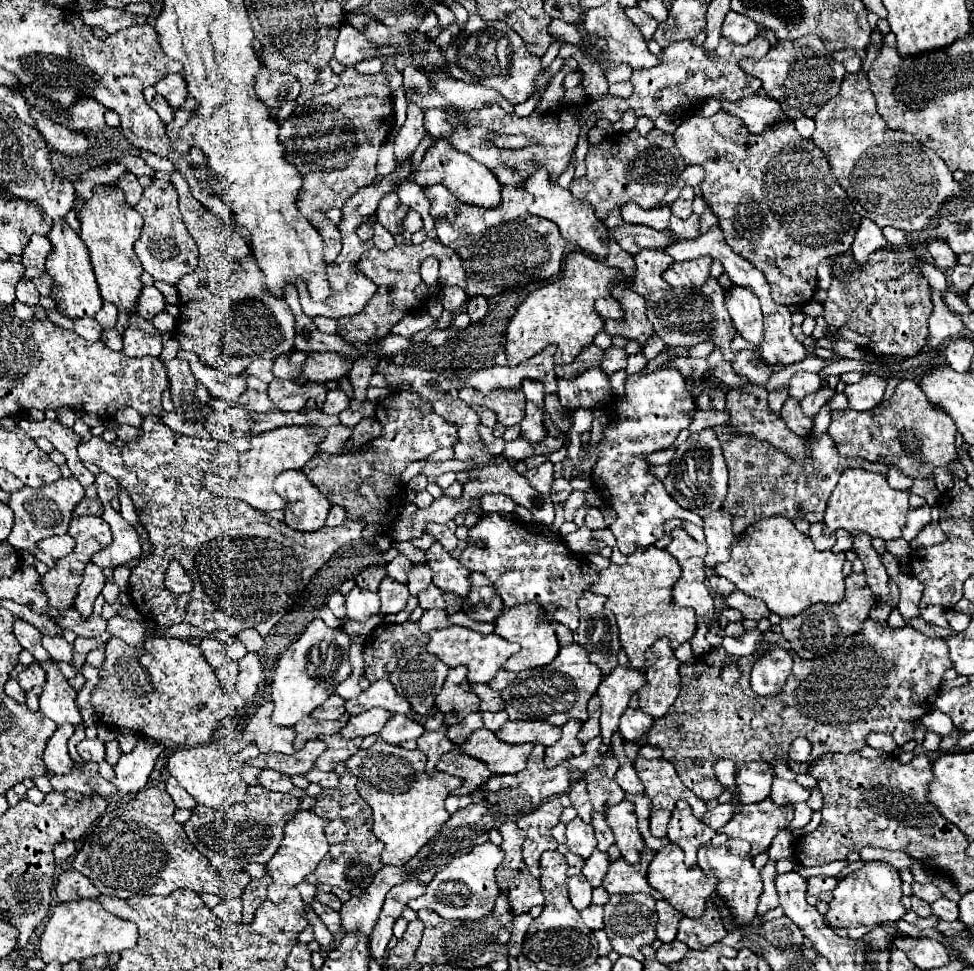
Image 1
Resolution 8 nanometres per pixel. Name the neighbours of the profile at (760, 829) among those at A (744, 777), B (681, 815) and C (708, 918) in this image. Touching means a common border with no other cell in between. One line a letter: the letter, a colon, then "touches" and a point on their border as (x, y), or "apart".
A: touches (753, 802)
B: touches (723, 833)
C: apart

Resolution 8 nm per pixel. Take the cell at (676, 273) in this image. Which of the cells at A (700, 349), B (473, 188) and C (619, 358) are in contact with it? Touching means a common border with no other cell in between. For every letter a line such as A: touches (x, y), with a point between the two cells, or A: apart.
A: apart
B: apart
C: apart

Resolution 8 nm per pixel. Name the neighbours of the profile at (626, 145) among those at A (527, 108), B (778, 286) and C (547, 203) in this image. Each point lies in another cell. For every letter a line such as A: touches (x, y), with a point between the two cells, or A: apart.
A: apart
B: touches (678, 150)
C: touches (587, 203)

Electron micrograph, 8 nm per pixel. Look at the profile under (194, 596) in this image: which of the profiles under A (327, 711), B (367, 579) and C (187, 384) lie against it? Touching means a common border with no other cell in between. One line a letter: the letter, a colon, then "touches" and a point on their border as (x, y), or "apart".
A: apart
B: touches (370, 566)
C: touches (180, 433)

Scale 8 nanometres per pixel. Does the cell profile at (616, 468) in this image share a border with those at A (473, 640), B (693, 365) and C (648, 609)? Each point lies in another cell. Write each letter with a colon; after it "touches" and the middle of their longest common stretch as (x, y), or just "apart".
A: apart
B: touches (676, 370)
C: touches (639, 546)

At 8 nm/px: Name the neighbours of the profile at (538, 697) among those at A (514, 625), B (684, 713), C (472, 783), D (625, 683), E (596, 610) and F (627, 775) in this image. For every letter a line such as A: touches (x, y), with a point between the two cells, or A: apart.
A: touches (550, 661)
B: apart
C: apart
D: touches (598, 685)
E: touches (587, 654)
F: apart

